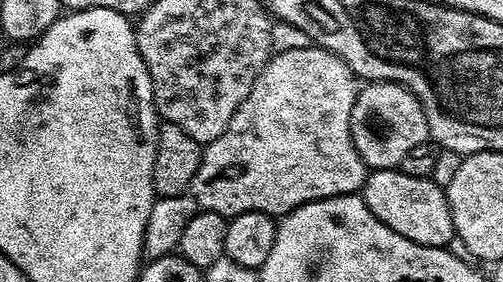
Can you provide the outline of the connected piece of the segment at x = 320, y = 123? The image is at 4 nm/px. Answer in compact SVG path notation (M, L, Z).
M308 45L301 49L289 49L288 51L272 54L271 58L267 60L267 64L263 67L262 73L257 77L249 97L245 97L245 101L241 101L237 113L233 113L225 133L221 133L221 137L217 137L217 141L208 143L203 147L201 165L197 169L193 181L189 181L185 194L156 198L155 208L151 210L151 221L145 225L145 237L143 238L144 256L148 260L152 260L160 259L162 255L172 254L179 246L179 238L185 229L185 225L198 210L217 213L224 217L249 213L250 211L264 211L266 215L282 217L295 207L300 207L302 203L312 203L315 199L328 199L334 195L356 194L362 188L363 182L367 180L369 174L369 168L357 153L357 149L353 145L353 137L351 136L351 114L353 113L353 105L359 96L360 86L360 80L349 69L346 61L334 55L332 51L326 51L323 47Z

